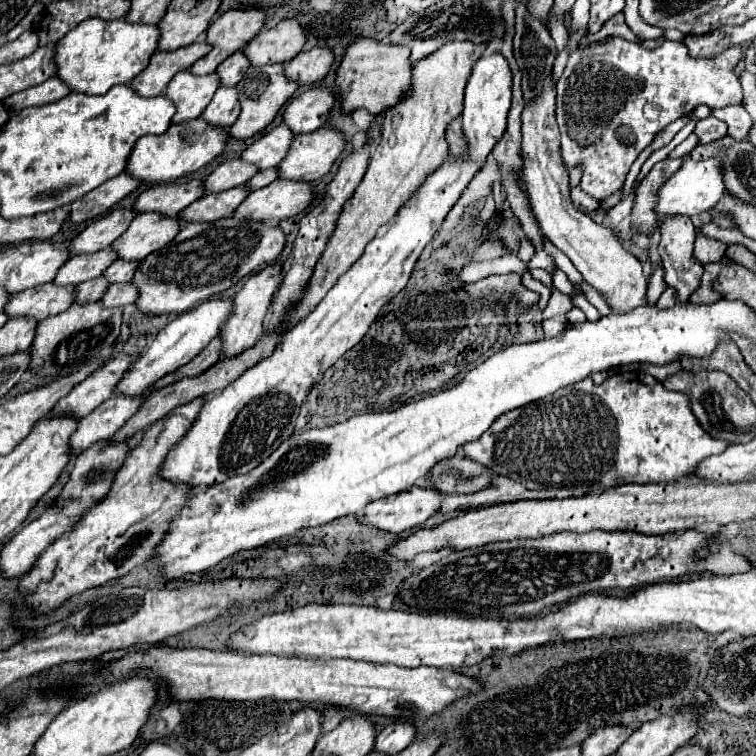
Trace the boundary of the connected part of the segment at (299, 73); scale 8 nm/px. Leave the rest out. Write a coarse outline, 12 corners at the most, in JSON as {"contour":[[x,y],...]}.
{"contour":[[326,47],[300,51],[284,65],[290,81],[320,83],[334,55]]}

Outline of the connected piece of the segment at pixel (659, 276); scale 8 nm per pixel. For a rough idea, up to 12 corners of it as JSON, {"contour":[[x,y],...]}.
{"contour":[[664,267],[652,269],[648,305],[654,305],[666,289]]}

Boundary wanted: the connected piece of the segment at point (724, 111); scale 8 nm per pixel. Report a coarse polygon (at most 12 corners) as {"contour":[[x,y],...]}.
{"contour":[[742,105],[712,109],[734,141],[748,139],[750,115]]}

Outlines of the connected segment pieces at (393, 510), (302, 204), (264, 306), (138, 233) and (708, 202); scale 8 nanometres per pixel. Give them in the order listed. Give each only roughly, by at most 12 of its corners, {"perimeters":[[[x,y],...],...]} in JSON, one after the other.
{"perimeters":[[[430,487],[370,503],[360,521],[390,533],[422,525],[446,497]],[[276,179],[232,215],[278,223],[312,201],[306,181]],[[276,261],[250,275],[222,327],[222,357],[252,347],[282,283]],[[134,217],[110,245],[120,259],[142,261],[180,231],[176,217]],[[688,159],[658,191],[658,219],[722,199],[720,159]]]}

